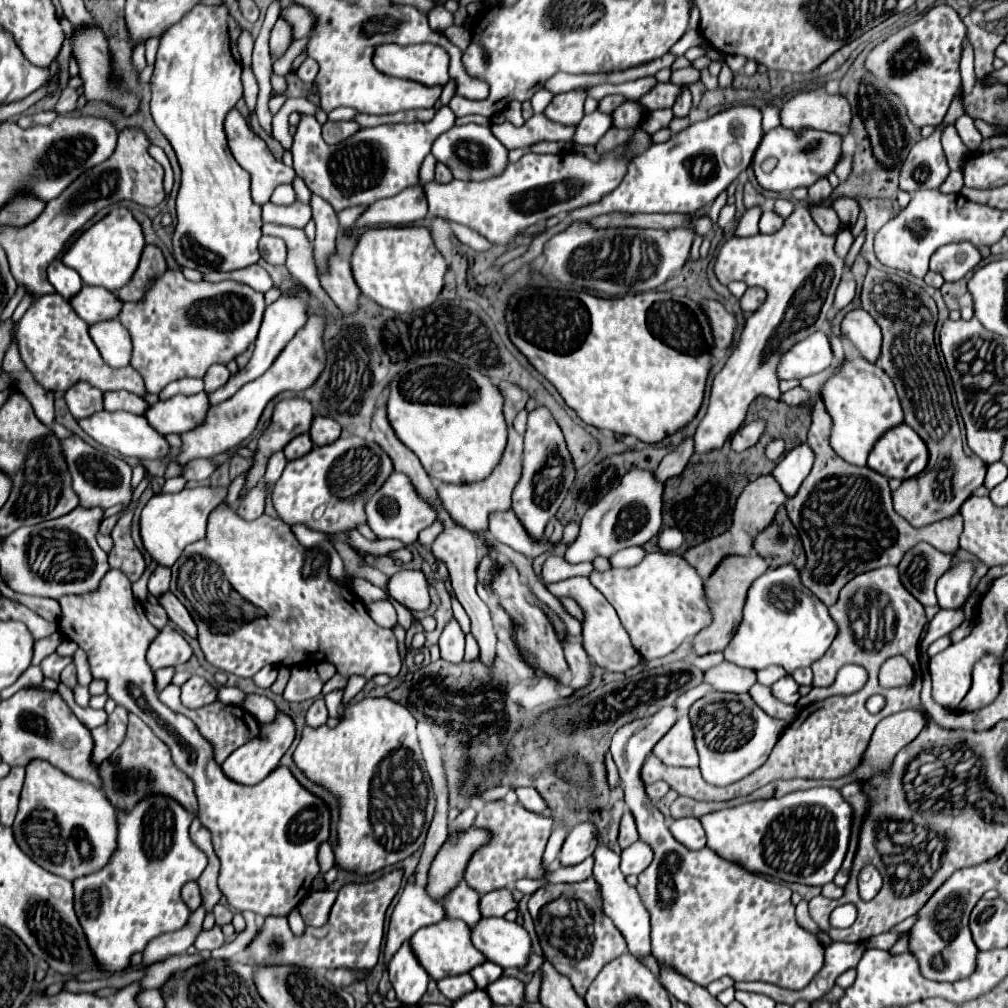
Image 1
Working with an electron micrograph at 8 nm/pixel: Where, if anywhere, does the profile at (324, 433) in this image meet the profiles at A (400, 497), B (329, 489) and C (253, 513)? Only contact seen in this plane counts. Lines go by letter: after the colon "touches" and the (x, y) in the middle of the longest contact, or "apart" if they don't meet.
A: apart
B: touches (327, 443)
C: apart

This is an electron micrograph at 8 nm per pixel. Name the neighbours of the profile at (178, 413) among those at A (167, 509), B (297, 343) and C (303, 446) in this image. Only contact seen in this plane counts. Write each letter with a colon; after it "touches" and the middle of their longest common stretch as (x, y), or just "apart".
A: apart
B: touches (199, 423)
C: apart

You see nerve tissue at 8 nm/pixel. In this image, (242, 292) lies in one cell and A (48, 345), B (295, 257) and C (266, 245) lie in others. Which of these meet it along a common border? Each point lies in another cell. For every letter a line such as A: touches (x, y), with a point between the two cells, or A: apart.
A: touches (140, 375)
B: apart
C: apart

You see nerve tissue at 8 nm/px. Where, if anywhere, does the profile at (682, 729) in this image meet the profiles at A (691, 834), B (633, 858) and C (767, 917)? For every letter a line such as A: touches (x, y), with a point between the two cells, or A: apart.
A: apart
B: apart
C: touches (664, 734)

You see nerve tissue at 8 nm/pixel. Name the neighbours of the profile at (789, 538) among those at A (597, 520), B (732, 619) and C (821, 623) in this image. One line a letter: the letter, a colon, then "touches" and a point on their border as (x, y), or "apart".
A: apart
B: touches (763, 558)
C: touches (787, 563)

